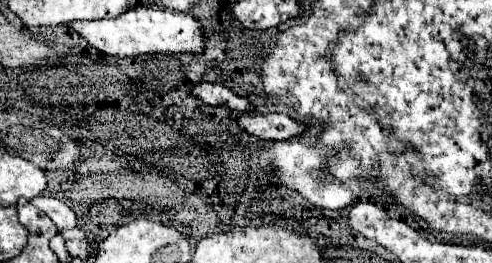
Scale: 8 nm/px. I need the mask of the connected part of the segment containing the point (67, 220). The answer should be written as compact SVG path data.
M37 196L31 200L41 212L45 212L59 230L63 228L75 228L77 226L77 218L75 218L75 212L63 204L61 200L55 200L55 198L47 198L47 196Z

